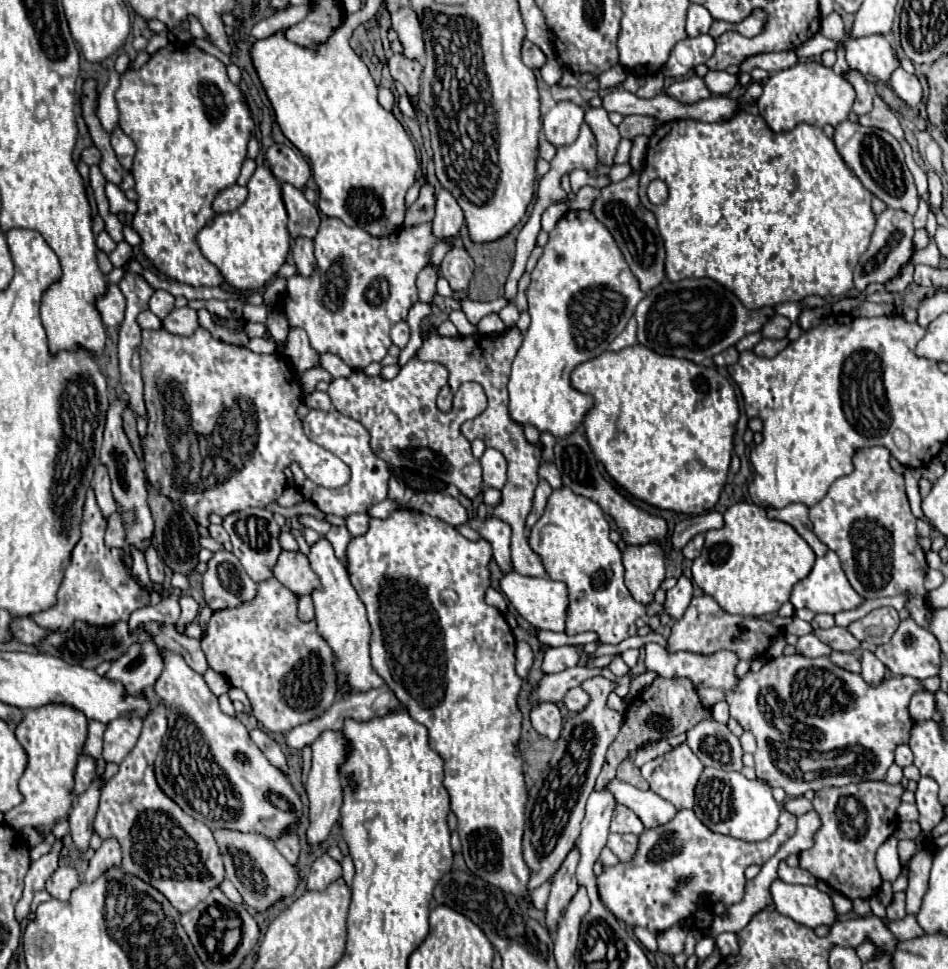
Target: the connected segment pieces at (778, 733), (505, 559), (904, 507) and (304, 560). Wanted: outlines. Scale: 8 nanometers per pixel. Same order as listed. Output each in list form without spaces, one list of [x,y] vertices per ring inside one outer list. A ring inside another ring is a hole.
[[[646,643],[646,669],[658,673],[660,677],[688,677],[694,681],[696,691],[700,693],[706,707],[712,707],[716,701],[726,699],[730,705],[730,715],[738,719],[738,723],[752,731],[758,749],[756,757],[756,775],[758,779],[766,781],[770,787],[782,787],[790,797],[800,797],[808,789],[824,789],[824,787],[842,787],[850,783],[862,781],[884,781],[888,767],[894,763],[894,749],[902,743],[908,743],[912,717],[908,713],[910,697],[916,691],[922,691],[918,679],[912,677],[892,677],[884,679],[882,683],[868,685],[862,675],[846,671],[834,665],[828,657],[778,657],[766,661],[758,673],[746,673],[746,677],[736,683],[734,679],[734,665],[736,655],[730,651],[718,651],[710,657],[678,651],[668,653],[658,643]]]
[[[492,515],[488,519],[474,519],[472,527],[492,545],[500,573],[512,573],[514,567],[510,565],[510,525],[506,525],[506,521],[498,521],[498,517]]]
[[[870,447],[858,451],[854,455],[854,471],[834,481],[828,495],[810,507],[810,521],[818,539],[840,557],[840,565],[850,585],[864,599],[908,593],[910,599],[906,609],[910,619],[928,629],[930,603],[924,587],[928,563],[918,545],[916,517],[908,505],[904,477],[890,467],[888,449]]]
[[[284,549],[274,565],[274,577],[298,597],[304,593],[312,593],[320,587],[318,575],[310,569],[308,557],[300,551]]]

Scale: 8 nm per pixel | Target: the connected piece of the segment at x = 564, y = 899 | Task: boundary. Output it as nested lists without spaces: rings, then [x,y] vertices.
[[[574,847],[566,855],[558,873],[554,873],[554,877],[552,877],[552,891],[550,891],[550,899],[546,905],[546,925],[552,929],[556,927],[562,909],[568,905],[568,901],[572,899],[572,895],[578,889],[576,865],[578,865],[578,847]]]

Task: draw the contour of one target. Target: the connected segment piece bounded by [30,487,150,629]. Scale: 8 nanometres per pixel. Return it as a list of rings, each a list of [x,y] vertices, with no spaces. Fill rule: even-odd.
[[[92,487],[86,493],[84,515],[82,515],[82,537],[72,549],[70,565],[66,567],[66,575],[60,587],[60,599],[50,609],[30,615],[36,625],[46,629],[68,629],[76,619],[90,623],[90,625],[112,625],[120,619],[128,619],[132,611],[150,605],[150,595],[142,585],[138,585],[130,573],[132,559],[124,549],[106,547],[104,531],[106,531],[106,517],[98,509],[96,497]]]

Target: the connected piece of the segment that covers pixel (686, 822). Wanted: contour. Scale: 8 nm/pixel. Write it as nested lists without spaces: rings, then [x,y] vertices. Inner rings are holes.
[[[682,809],[670,823],[648,829],[640,835],[638,853],[630,863],[606,867],[598,877],[600,899],[626,925],[646,927],[654,935],[690,915],[694,917],[696,927],[704,931],[710,927],[714,913],[722,913],[724,907],[742,901],[746,885],[744,871],[750,865],[764,865],[776,853],[776,845],[794,835],[796,819],[796,815],[784,809],[780,815],[780,827],[772,837],[760,843],[746,843],[728,835],[712,833],[690,809]],[[682,877],[692,877],[692,883],[680,885],[678,879]]]

